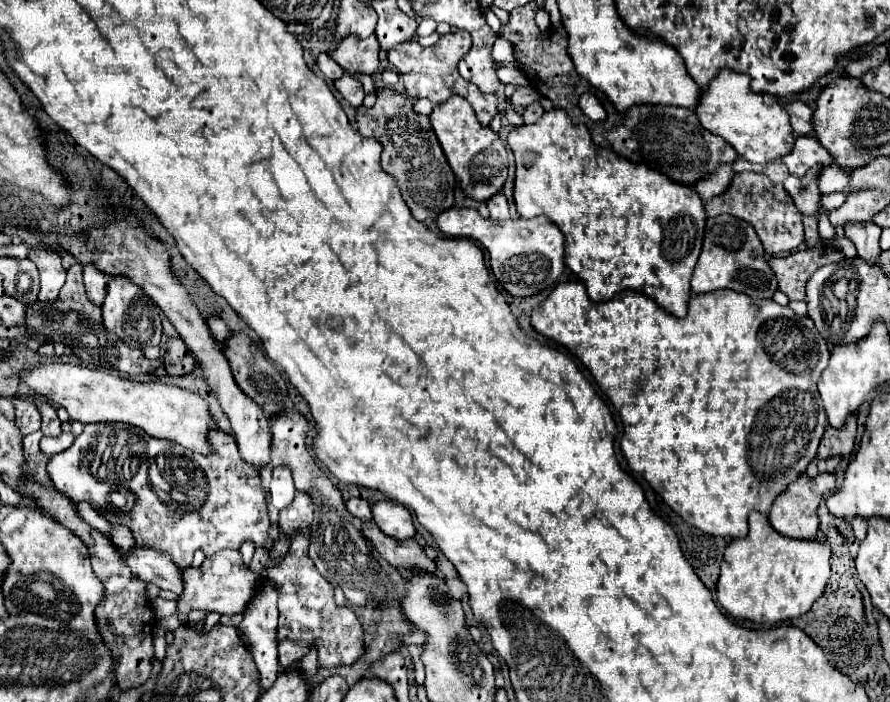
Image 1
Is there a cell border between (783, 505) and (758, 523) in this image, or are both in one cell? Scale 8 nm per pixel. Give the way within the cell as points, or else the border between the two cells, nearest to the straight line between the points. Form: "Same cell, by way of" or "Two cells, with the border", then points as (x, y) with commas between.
Two cells, with the border (768, 516), (770, 524), (773, 526), (773, 529), (781, 533), (781, 535), (785, 535), (785, 537), (808, 540), (815, 538)

